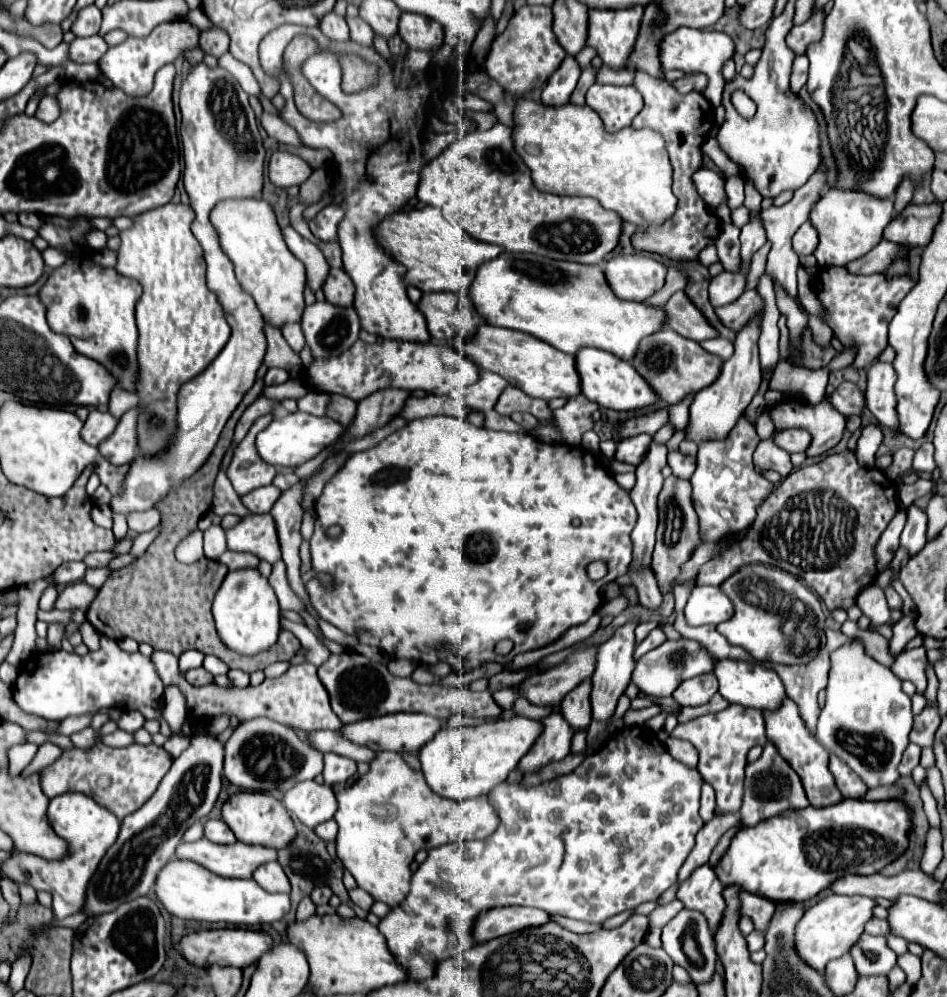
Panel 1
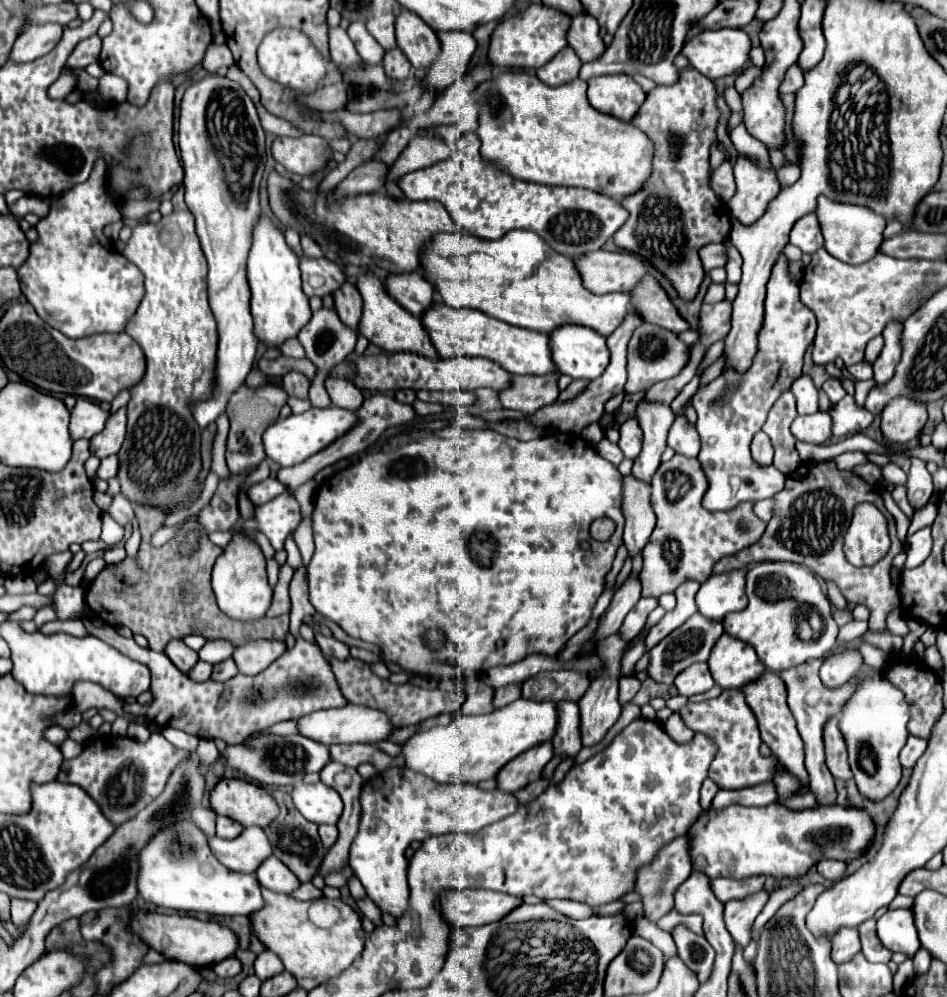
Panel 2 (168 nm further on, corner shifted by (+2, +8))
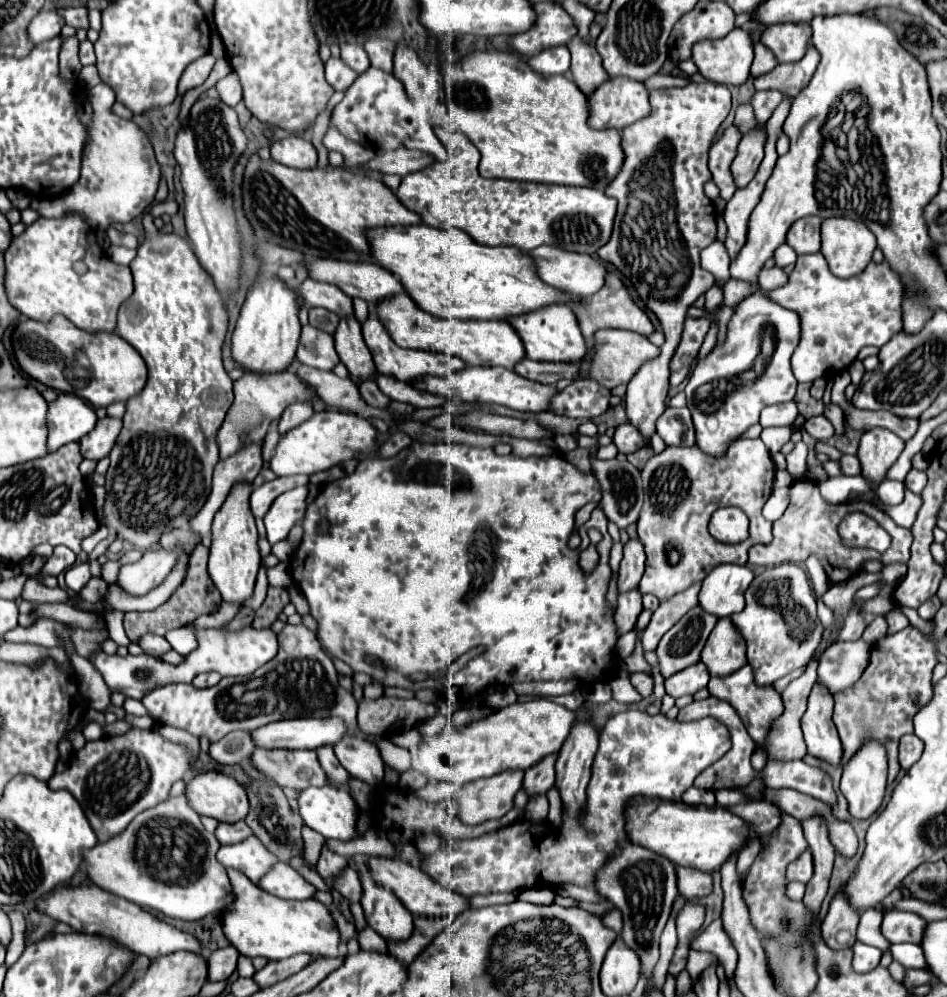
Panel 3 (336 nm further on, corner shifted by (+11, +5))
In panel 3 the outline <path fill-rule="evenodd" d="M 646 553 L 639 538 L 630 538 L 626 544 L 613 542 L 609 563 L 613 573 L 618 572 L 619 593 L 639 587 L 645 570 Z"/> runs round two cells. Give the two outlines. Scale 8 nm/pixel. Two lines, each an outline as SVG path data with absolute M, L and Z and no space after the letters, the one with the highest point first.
M630 538L623 544L623 558L619 564L618 591L619 593L639 587L639 582L645 570L646 553L639 538Z
M613 542L610 551L609 563L613 573L619 571L619 564L623 558L623 544L622 542Z

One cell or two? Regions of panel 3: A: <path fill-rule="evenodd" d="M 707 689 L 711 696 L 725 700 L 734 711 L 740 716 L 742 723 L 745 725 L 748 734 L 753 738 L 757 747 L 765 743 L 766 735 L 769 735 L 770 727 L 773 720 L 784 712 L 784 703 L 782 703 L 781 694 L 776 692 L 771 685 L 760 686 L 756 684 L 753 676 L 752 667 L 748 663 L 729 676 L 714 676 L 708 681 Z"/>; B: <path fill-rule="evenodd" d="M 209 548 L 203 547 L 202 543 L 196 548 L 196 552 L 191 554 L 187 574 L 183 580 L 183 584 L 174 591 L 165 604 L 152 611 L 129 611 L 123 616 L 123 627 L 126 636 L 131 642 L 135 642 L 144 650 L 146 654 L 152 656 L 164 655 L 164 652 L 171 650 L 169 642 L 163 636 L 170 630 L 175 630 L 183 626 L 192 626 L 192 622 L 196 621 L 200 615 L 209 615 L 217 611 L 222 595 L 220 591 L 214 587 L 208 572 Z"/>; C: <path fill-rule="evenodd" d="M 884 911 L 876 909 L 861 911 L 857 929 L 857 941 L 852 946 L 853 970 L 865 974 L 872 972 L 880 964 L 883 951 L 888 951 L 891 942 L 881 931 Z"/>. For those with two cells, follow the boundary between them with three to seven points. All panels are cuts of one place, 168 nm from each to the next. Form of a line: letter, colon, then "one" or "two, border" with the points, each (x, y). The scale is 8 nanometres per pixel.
A: one
B: two, border (162, 637), (149, 632), (142, 635), (136, 642)
C: two, border (857, 941), (874, 945), (882, 951)

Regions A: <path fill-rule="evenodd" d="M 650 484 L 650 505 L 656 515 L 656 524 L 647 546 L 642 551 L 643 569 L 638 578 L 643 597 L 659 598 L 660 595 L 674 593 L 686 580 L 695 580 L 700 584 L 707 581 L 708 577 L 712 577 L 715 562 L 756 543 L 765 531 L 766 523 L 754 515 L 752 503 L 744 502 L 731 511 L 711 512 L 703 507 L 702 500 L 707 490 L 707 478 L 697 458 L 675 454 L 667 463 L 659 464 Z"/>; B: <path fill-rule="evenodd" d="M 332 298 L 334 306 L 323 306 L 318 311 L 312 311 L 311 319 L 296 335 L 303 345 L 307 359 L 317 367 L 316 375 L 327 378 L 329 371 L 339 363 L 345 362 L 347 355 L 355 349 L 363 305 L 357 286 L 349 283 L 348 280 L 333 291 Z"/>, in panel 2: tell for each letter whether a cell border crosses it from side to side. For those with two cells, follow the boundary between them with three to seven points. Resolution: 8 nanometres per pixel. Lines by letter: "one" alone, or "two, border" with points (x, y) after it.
A: one
B: two, border (334, 306), (336, 314), (345, 323), (357, 330)

